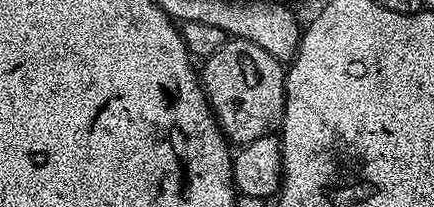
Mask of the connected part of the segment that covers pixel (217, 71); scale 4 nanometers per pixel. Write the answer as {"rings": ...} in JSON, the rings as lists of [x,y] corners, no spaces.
{"rings":[[[233,38],[204,59],[202,66],[205,67],[199,70],[201,88],[209,100],[209,109],[217,119],[221,133],[230,143],[244,144],[259,140],[280,127],[285,111],[286,67],[275,60],[271,52],[263,52],[259,44]]]}

